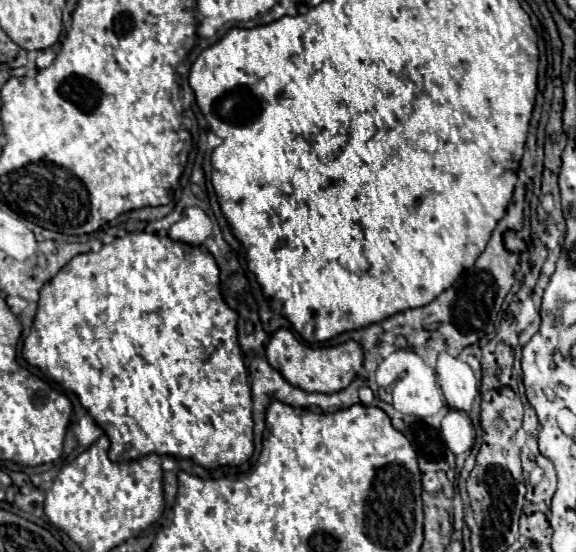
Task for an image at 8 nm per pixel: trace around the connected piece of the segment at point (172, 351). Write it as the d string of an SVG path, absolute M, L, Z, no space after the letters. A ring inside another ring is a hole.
M138 232L138 234L126 234L124 238L116 238L114 242L102 246L100 252L86 252L74 256L48 284L44 284L44 288L40 290L40 302L38 302L34 326L22 346L22 356L30 366L40 368L48 378L58 382L64 390L74 392L78 396L78 400L88 410L88 414L108 434L112 442L108 450L110 460L116 462L136 460L140 456L154 452L172 458L192 458L196 464L204 468L216 468L228 464L238 466L244 464L254 452L254 442L252 442L254 422L252 422L252 398L250 398L248 372L238 344L236 322L238 322L238 314L236 310L228 308L228 304L220 294L218 266L206 248L192 246L186 242L176 242L166 234L160 236L160 234Z

